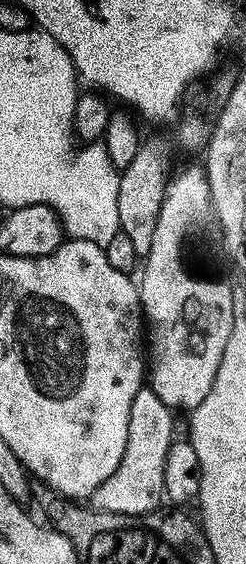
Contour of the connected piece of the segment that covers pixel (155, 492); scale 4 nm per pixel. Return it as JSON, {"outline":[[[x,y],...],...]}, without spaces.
{"outline":[[[143,388],[131,404],[131,428],[127,440],[127,452],[123,464],[92,496],[94,511],[102,514],[122,514],[132,518],[142,518],[145,514],[155,514],[162,509],[161,502],[166,501],[163,472],[167,472],[167,452],[171,452],[175,435],[173,435],[174,411],[167,403],[159,400],[152,388]]]}

